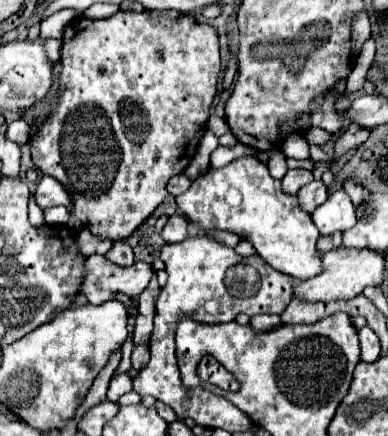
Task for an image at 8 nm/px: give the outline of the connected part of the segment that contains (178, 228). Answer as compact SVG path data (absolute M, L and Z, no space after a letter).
M171 215L161 231L165 243L179 243L187 237L187 219L183 215Z

